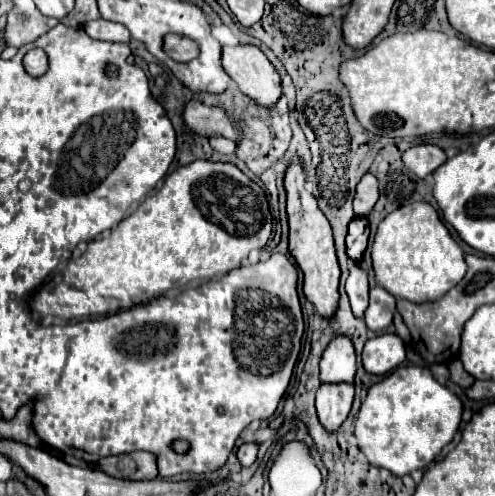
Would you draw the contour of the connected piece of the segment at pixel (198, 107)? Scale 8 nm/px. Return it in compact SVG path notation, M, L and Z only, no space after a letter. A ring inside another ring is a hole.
M189 100L183 110L185 126L199 136L223 136L233 142L241 140L243 134L233 126L229 114L219 106L203 106L201 100Z

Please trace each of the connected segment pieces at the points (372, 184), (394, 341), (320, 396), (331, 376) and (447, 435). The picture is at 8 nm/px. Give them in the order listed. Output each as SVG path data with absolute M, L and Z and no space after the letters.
M365 174L365 176L361 178L361 182L357 184L357 194L355 194L355 200L353 200L355 218L365 218L365 216L369 216L369 212L373 210L377 198L379 198L377 180L373 180L371 174Z
M379 334L363 348L363 366L369 374L387 374L405 362L405 344L397 334Z
M321 386L317 390L317 416L327 432L335 432L353 404L353 386Z
M333 338L319 366L321 366L319 378L323 384L339 384L339 382L353 384L357 372L353 342L349 342L349 338Z
M399 366L387 378L369 388L367 398L355 420L355 436L359 440L359 448L365 452L367 460L373 466L387 468L395 476L405 476L413 470L423 470L425 466L429 466L435 456L453 440L461 424L461 412L463 404L457 394L453 394L447 386L439 384L427 366Z

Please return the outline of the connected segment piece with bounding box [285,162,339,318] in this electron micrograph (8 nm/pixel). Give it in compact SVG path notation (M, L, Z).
M299 162L291 164L285 176L287 188L287 214L289 214L289 252L295 258L297 266L303 270L303 292L305 298L313 304L315 314L321 318L333 318L339 308L339 264L335 256L331 226L325 214L319 210L315 196L305 188L307 176Z

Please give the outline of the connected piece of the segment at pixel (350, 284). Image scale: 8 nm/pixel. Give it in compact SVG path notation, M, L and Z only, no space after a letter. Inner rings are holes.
M351 262L345 290L347 290L347 296L351 300L353 316L363 318L363 314L369 306L369 286L367 286L367 272L359 264Z

